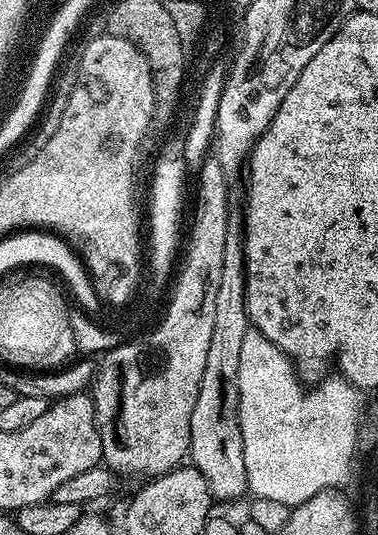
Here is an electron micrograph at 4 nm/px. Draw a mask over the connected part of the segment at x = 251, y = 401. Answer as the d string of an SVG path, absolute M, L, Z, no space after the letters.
M250 331L242 342L242 355L238 355L238 395L242 455L246 457L246 479L253 498L275 499L295 507L314 495L340 487L354 455L355 431L362 420L361 390L339 375L325 376L315 387L305 388L292 360L277 345L270 343L270 339Z

